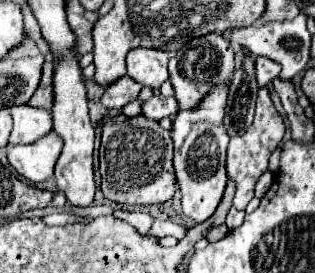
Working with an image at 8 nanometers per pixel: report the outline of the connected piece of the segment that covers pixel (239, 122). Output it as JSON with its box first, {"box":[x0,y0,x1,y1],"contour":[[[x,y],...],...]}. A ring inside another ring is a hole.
{"box":[225,53,259,137],"contour":[[[245,53],[233,75],[225,107],[225,127],[229,137],[243,135],[245,129],[239,127],[249,127],[253,123],[257,91],[259,87],[255,81],[255,57],[251,53]]]}

